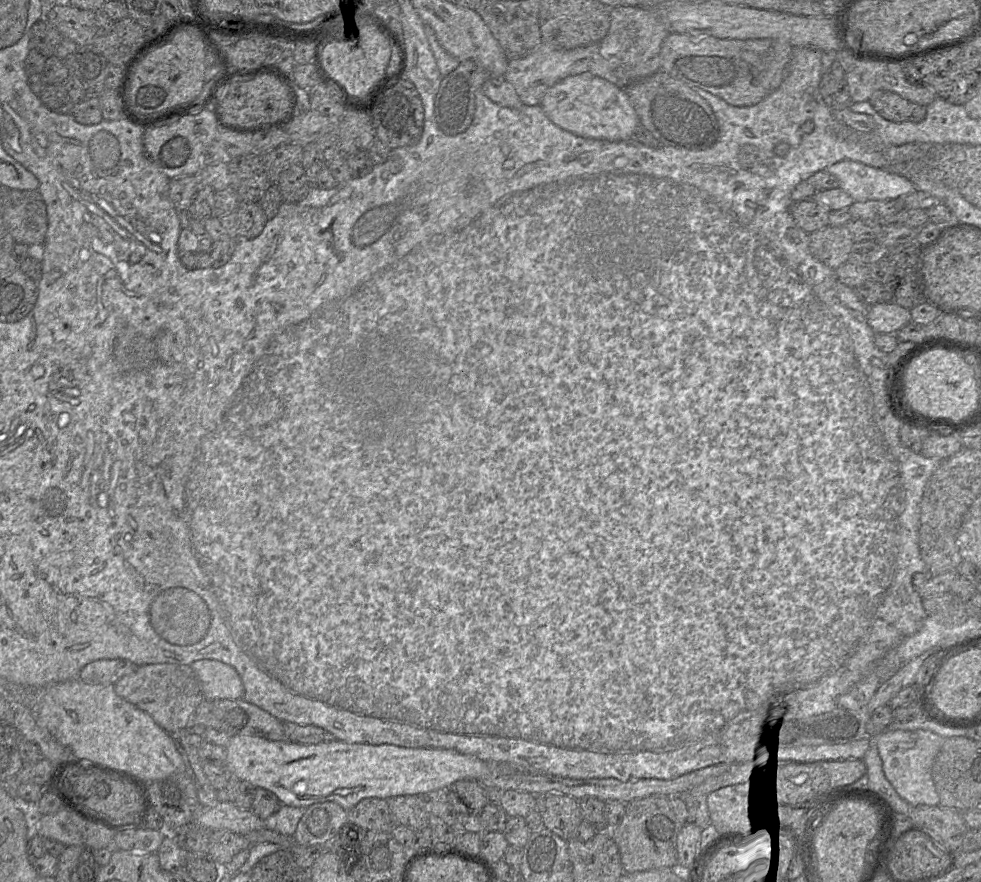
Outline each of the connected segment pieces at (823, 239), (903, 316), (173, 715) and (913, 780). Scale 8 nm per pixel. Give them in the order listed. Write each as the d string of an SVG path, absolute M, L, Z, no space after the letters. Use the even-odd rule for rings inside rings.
M826 226L809 233L811 254L835 270L848 262L852 246L855 242L845 226Z
M878 302L868 307L868 324L876 334L896 334L911 322L911 310L893 303Z
M158 663L139 666L114 684L115 692L148 713L168 733L189 725L194 711L204 699L200 683L190 665Z
M886 729L873 734L873 744L878 749L886 778L898 795L912 807L940 804L939 795L932 777L932 766L943 740L942 736L923 729Z

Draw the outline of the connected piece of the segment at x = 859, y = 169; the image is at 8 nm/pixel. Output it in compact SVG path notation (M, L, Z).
M840 161L829 166L824 171L829 172L837 178L839 188L849 194L854 202L894 200L916 191L914 184L907 178L891 173L888 170L874 168L860 162Z

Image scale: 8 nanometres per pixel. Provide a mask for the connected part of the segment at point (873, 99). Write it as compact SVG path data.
M886 90L875 91L871 95L869 103L881 117L898 123L907 121L912 114L914 105L917 105Z

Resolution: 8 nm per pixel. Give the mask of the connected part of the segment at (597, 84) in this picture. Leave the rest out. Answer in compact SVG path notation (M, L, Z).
M590 73L569 76L556 83L546 92L540 107L555 125L584 138L631 140L640 126L638 115L624 88Z

